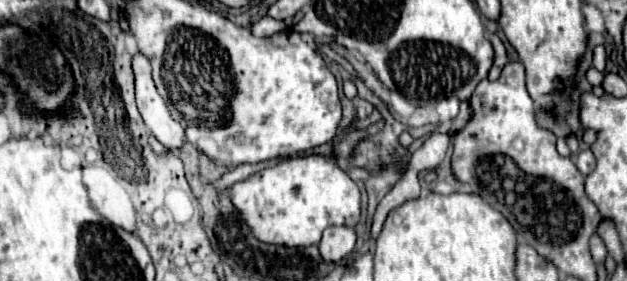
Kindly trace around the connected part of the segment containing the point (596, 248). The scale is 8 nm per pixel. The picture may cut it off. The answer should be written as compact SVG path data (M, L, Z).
M594 234L590 238L590 252L592 252L592 258L594 258L596 264L604 264L604 260L608 256L608 248L606 248L604 240L598 234Z

